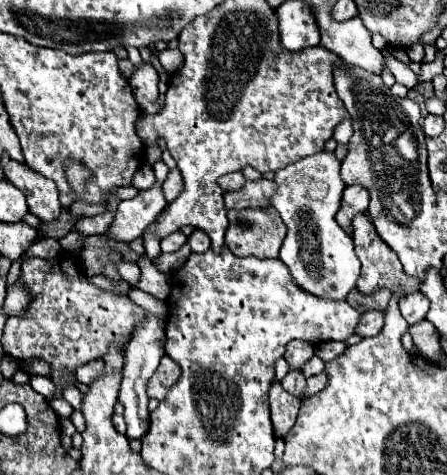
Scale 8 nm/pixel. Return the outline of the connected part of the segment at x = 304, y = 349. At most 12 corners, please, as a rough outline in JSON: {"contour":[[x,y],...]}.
{"contour":[[293,340],[287,344],[285,360],[291,370],[315,354],[315,346],[309,342]]}

